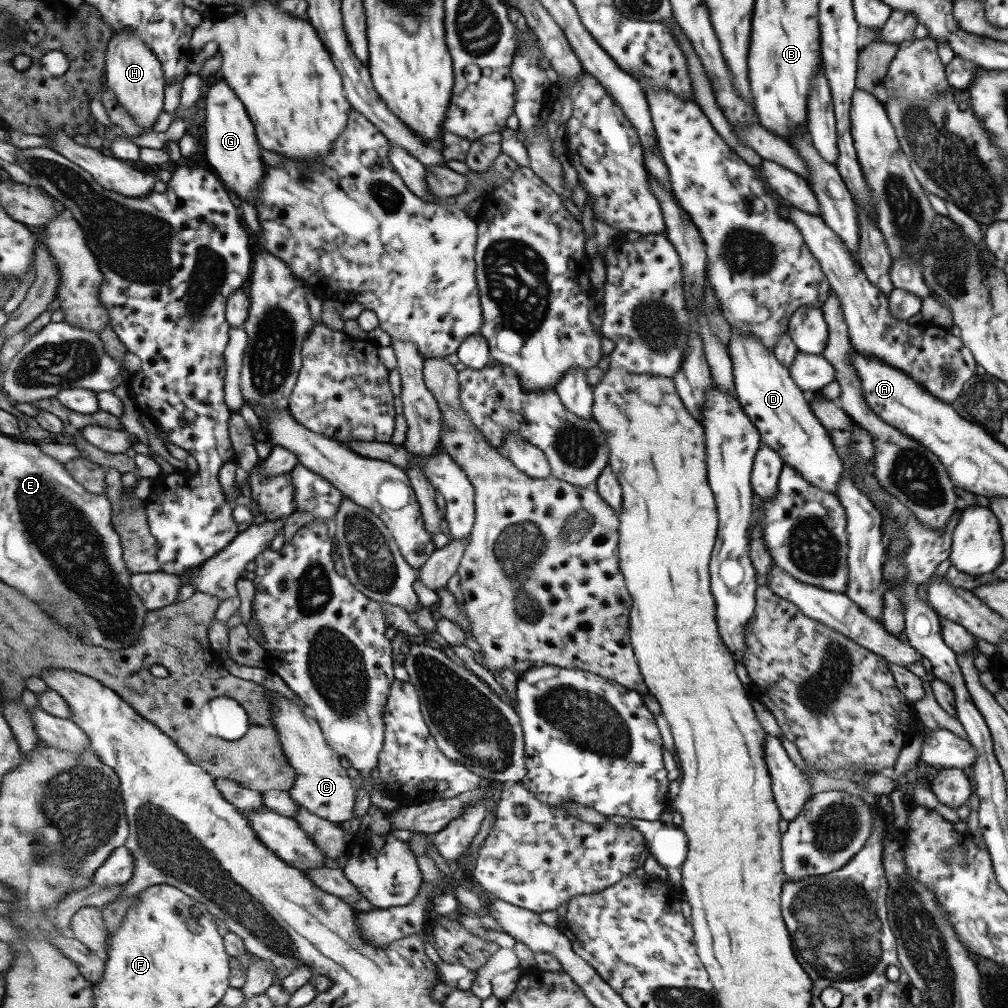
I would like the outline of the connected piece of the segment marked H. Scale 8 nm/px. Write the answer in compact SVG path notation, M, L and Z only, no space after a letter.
M131 29L114 35L105 52L105 84L113 91L118 102L132 115L138 126L146 132L153 132L163 112L167 78L159 57L139 40Z

